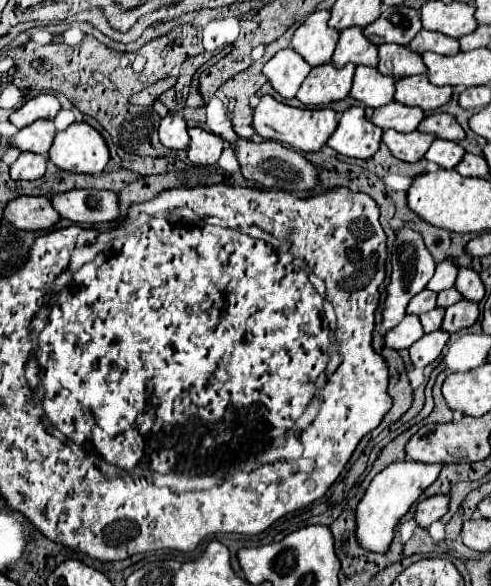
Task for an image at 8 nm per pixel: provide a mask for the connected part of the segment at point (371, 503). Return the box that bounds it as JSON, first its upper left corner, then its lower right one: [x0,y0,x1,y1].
[355,459,441,553]

